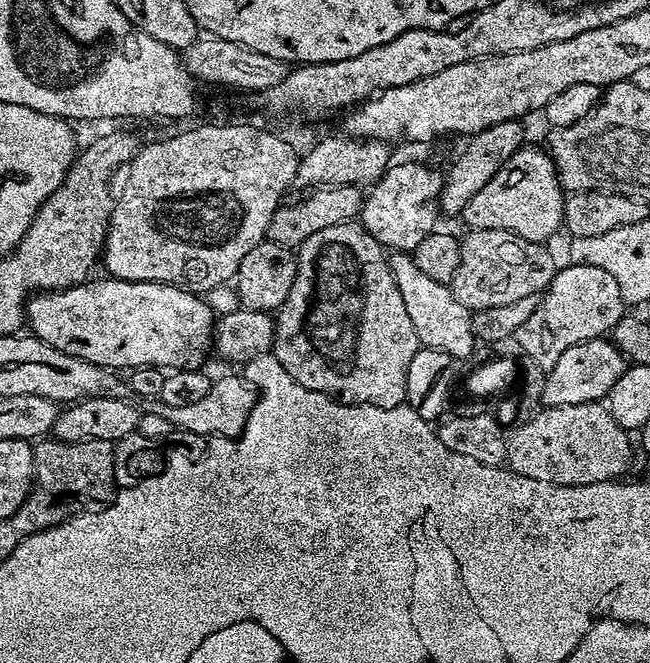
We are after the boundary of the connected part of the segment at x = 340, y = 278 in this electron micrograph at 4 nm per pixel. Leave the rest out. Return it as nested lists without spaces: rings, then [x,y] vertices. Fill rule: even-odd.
[[[352,222],[352,232],[348,232],[348,236],[352,236],[352,248],[333,247],[332,236],[340,236],[340,232],[344,232],[344,224],[336,226],[336,232],[318,230],[318,234],[310,234],[298,249],[299,267],[294,286],[274,316],[276,341],[272,343],[272,352],[276,356],[275,363],[284,368],[294,382],[312,392],[325,392],[342,404],[397,408],[406,400],[406,370],[422,345],[418,334],[414,334],[414,322],[410,322],[406,302],[402,302],[402,290],[398,290],[384,245],[365,229],[356,232],[356,222]],[[316,260],[320,260],[320,264],[336,264],[340,272],[316,269]],[[344,268],[352,268],[352,272],[344,276]]]

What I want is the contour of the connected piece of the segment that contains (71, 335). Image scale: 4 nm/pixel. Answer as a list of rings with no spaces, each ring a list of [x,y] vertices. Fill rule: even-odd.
[[[96,279],[59,292],[35,293],[26,305],[31,335],[74,358],[113,370],[200,368],[208,352],[210,356],[214,313],[203,295],[175,284]]]

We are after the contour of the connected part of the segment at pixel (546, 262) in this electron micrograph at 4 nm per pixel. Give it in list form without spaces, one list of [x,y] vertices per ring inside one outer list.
[[[478,228],[467,234],[460,245],[460,276],[468,283],[470,295],[488,296],[487,307],[506,306],[506,302],[543,293],[556,277],[558,269],[543,243],[493,228]]]

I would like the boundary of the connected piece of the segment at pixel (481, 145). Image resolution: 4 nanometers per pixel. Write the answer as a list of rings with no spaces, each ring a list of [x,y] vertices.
[[[519,119],[507,120],[492,124],[489,128],[484,128],[471,137],[472,140],[464,148],[464,153],[457,158],[452,164],[452,169],[446,172],[444,179],[444,189],[440,192],[440,210],[445,217],[459,217],[463,213],[464,207],[502,170],[502,166],[508,159],[518,151],[519,148],[525,147],[524,128]]]

